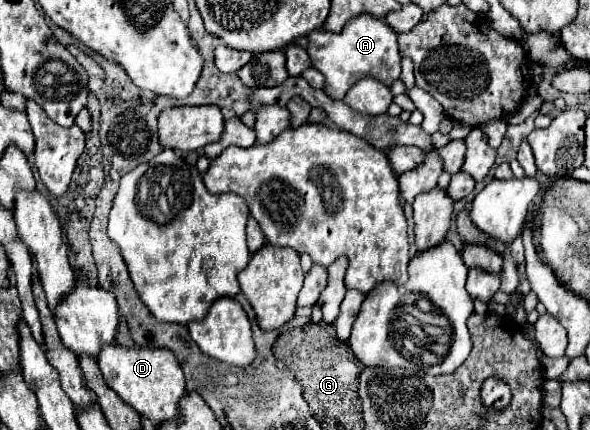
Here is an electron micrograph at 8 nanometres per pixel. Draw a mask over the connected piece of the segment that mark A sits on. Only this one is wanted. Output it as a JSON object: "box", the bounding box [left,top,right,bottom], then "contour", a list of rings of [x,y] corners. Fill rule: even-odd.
{"box":[308,16,400,100],"contour":[[[356,16],[352,18],[340,34],[332,34],[328,30],[312,30],[308,34],[308,56],[312,68],[324,74],[324,92],[332,100],[342,100],[352,84],[356,84],[364,76],[372,76],[384,84],[398,80],[400,76],[400,52],[396,42],[396,32],[384,24],[380,18],[372,16]]]}

